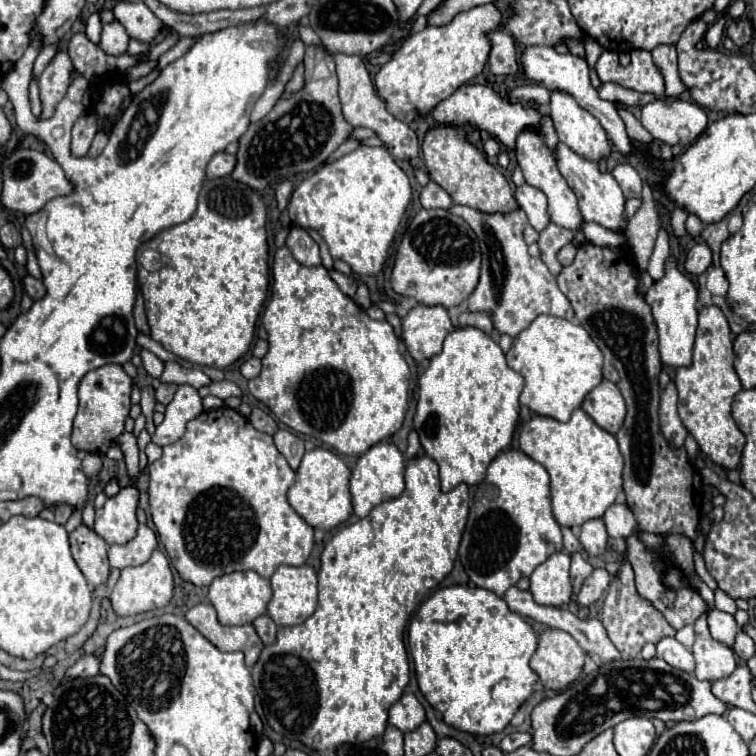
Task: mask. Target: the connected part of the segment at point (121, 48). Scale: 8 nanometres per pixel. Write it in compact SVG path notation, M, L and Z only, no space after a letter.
M114 20L110 24L104 24L102 38L100 38L98 46L110 56L120 56L126 52L128 42L130 42L130 36L128 36L126 28L118 20Z

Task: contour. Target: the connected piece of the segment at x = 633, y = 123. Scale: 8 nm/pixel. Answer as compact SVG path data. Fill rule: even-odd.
M620 108L618 110L618 114L620 114L620 118L624 120L624 124L626 124L626 132L628 132L628 136L634 140L634 142L638 142L638 144L642 144L642 146L648 146L654 138L650 136L650 132L632 116L632 112L630 110L626 110L626 108Z

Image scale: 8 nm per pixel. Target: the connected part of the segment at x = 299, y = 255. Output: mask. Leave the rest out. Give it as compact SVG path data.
M290 228L290 234L286 238L286 246L290 248L292 256L304 264L304 266L320 266L320 252L318 252L318 244L306 234L306 230L302 228Z

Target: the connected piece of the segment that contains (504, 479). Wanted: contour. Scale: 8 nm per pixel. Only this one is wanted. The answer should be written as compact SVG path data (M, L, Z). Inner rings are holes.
M520 450L500 452L484 480L474 488L468 524L460 542L460 562L470 580L504 596L520 578L530 576L550 554L562 552L562 532L550 508L550 478L542 464Z

